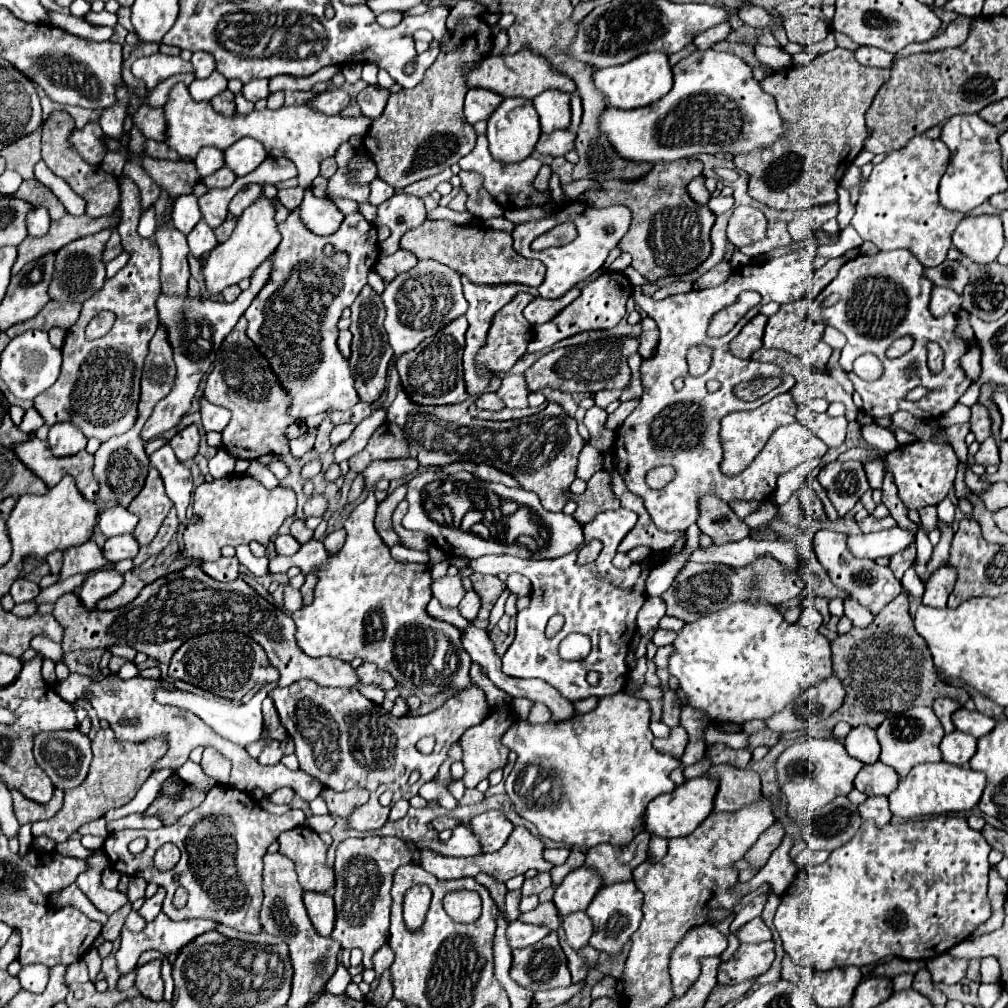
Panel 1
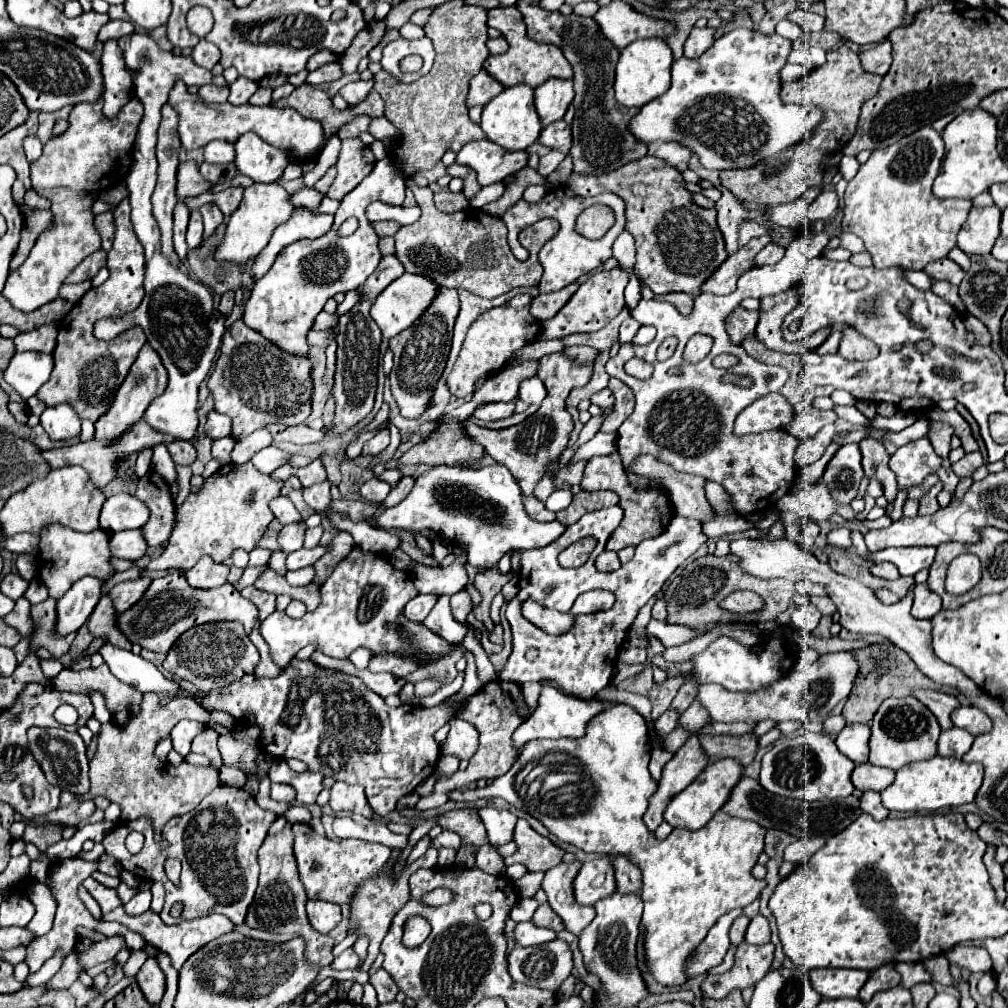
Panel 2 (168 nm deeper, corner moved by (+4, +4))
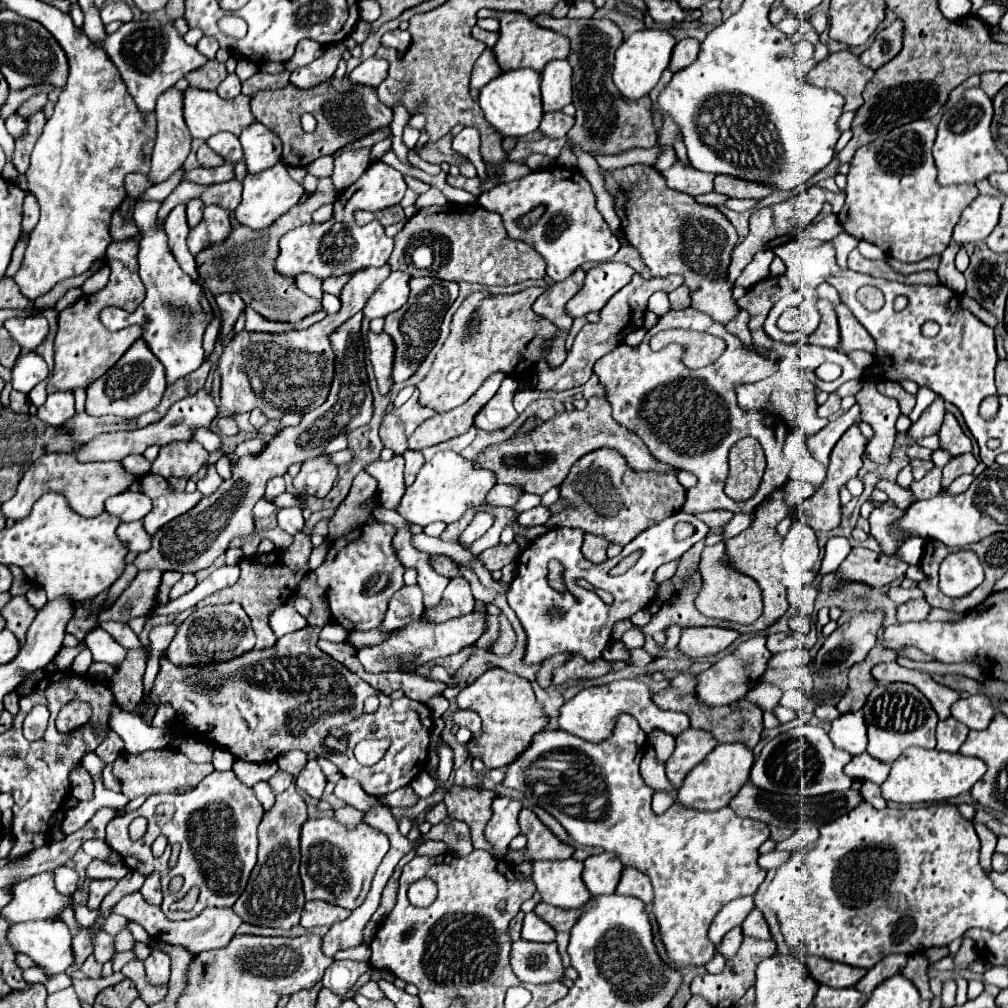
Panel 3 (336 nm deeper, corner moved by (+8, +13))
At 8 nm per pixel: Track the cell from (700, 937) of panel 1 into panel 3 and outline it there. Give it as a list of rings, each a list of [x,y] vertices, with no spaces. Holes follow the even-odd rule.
[[[739,897],[739,899],[735,899],[735,901],[727,903],[727,905],[717,913],[717,917],[713,919],[713,923],[711,923],[711,927],[709,927],[709,939],[711,939],[715,945],[719,945],[721,939],[723,939],[723,935],[729,933],[733,927],[739,927],[739,925],[745,921],[745,917],[749,915],[749,911],[751,911],[753,907],[755,907],[753,897]]]

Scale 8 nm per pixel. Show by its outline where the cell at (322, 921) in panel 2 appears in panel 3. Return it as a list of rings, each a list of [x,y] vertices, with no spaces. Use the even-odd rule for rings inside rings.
[[[307,901],[301,913],[301,921],[299,925],[303,927],[317,927],[317,925],[327,925],[331,927],[333,923],[339,923],[343,919],[347,919],[349,911],[331,903],[323,903],[323,901]]]

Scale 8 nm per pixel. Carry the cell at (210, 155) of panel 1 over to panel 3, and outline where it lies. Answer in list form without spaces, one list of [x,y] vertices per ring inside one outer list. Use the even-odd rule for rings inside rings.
[[[231,133],[213,135],[207,139],[207,145],[229,163],[239,163],[243,159],[243,151],[237,135],[231,135]]]

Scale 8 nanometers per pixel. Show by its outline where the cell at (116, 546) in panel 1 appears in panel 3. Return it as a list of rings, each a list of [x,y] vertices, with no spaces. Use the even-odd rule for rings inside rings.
[[[131,521],[131,523],[121,523],[117,529],[119,539],[129,547],[129,551],[143,553],[151,547],[151,535],[145,531],[143,521]]]

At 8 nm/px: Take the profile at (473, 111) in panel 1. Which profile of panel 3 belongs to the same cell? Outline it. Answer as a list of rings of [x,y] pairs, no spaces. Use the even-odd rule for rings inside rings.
[[[485,49],[481,53],[481,57],[475,61],[473,75],[471,75],[471,87],[481,89],[485,83],[495,79],[497,75],[501,75],[501,67],[495,59],[495,53],[493,53],[493,49]]]

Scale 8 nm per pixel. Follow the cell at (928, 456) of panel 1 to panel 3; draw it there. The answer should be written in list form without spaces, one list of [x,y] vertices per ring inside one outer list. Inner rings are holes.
[[[937,397],[919,417],[917,423],[911,425],[911,429],[907,431],[907,437],[919,439],[919,437],[927,437],[927,435],[935,435],[943,423],[943,415],[945,415],[945,407],[943,407],[943,399]]]

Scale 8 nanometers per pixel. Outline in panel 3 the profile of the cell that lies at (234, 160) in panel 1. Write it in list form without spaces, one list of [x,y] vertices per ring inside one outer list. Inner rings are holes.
[[[253,123],[251,127],[243,129],[239,139],[243,145],[243,161],[249,173],[259,173],[281,161],[279,137],[261,123]]]

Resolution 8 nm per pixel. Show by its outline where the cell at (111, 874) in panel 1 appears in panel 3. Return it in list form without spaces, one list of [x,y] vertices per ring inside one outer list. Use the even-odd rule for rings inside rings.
[[[93,859],[87,865],[87,877],[89,879],[117,879],[119,881],[127,873],[129,873],[129,867],[123,861],[119,861],[115,865],[109,865],[101,859]]]

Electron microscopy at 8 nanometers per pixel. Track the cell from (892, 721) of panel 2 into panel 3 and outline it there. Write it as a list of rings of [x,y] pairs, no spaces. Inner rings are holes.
[[[889,683],[873,689],[863,707],[863,715],[867,723],[867,735],[869,735],[867,753],[873,755],[875,759],[893,763],[903,753],[903,749],[911,745],[935,749],[937,713],[933,711],[929,699],[909,683]]]

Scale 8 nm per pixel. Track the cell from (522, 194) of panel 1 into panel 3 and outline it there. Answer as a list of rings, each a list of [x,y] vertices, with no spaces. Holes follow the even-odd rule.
[[[465,127],[459,135],[455,135],[453,139],[453,151],[465,155],[471,159],[471,163],[477,167],[477,177],[485,179],[485,165],[479,153],[479,139],[475,137],[475,129],[473,127]]]

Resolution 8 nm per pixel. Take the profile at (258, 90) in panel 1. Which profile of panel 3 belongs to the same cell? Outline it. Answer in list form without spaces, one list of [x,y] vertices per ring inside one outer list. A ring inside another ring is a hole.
[[[235,73],[227,75],[225,81],[217,87],[217,95],[223,97],[223,99],[233,99],[233,97],[237,97],[239,93],[241,93],[241,81],[239,81],[239,77],[237,77]]]

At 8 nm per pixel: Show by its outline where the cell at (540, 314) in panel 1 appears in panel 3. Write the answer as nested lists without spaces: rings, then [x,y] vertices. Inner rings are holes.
[[[577,269],[571,277],[567,277],[561,283],[553,283],[547,287],[547,291],[535,301],[532,305],[533,311],[546,319],[549,319],[553,325],[557,325],[563,331],[569,331],[573,317],[567,315],[565,305],[569,299],[573,299],[579,289],[583,287],[585,281],[585,271]]]

